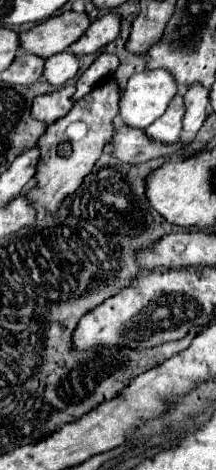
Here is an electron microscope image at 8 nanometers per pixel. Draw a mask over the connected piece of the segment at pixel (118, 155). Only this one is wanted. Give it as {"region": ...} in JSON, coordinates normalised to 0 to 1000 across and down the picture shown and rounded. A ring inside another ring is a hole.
{"region":[[[551,270],[532,274],[514,300],[523,321],[514,330],[569,347],[597,351],[644,351],[755,330],[782,330],[801,321],[819,321],[829,313],[847,313],[838,304],[819,309],[708,309],[708,300],[671,300],[671,283],[662,279],[625,279],[597,270]]]}

